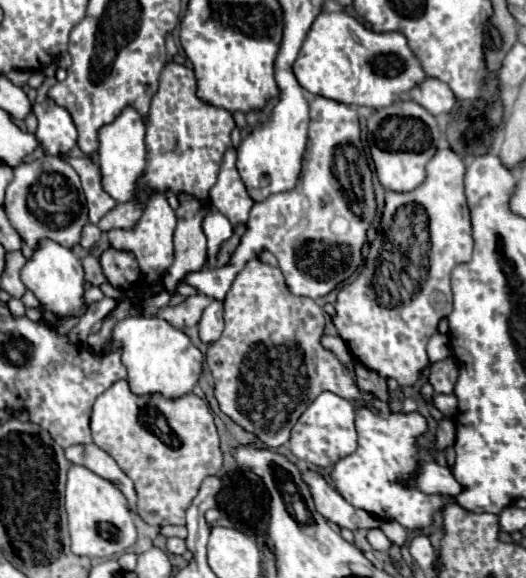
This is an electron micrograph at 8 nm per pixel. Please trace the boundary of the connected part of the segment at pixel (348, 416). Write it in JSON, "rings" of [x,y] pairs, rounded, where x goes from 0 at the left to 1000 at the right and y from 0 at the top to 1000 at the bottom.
{"rings":[[[612,678],[567,723],[551,747],[548,772],[567,796],[631,806],[677,779],[677,744],[673,744],[673,702],[665,692],[639,685],[631,678]]]}

